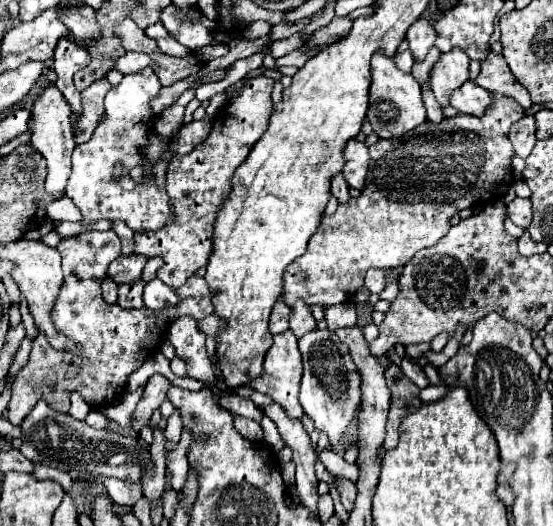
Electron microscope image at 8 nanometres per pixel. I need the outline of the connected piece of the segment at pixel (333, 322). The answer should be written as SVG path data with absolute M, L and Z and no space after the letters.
M342 303L342 305L332 305L332 307L324 309L324 319L326 319L330 331L336 331L336 329L348 327L348 325L356 325L354 303Z

